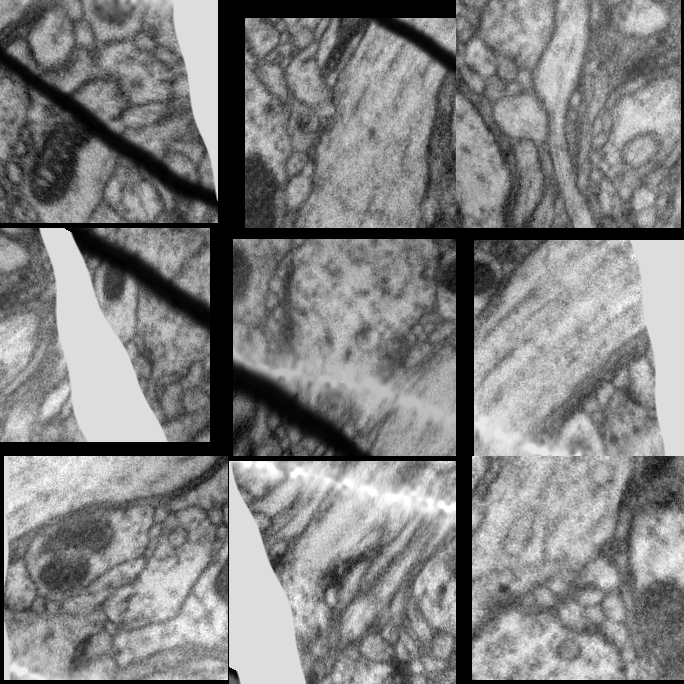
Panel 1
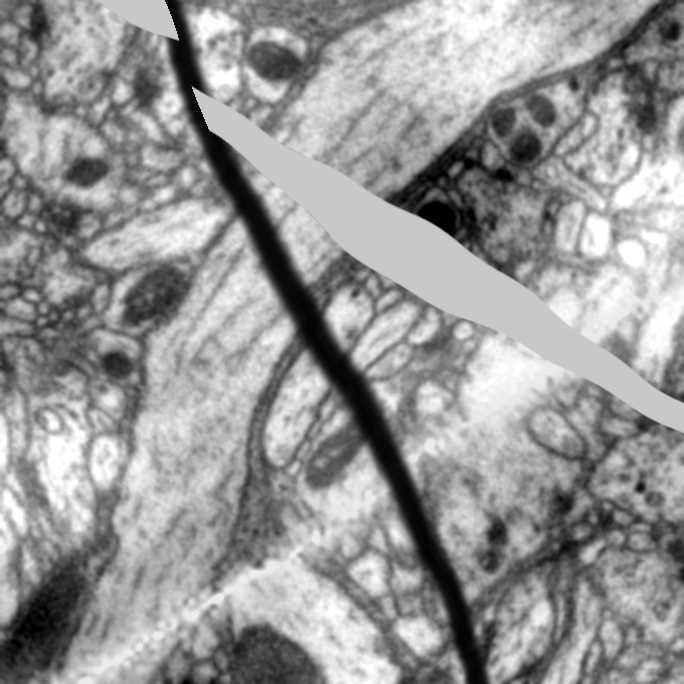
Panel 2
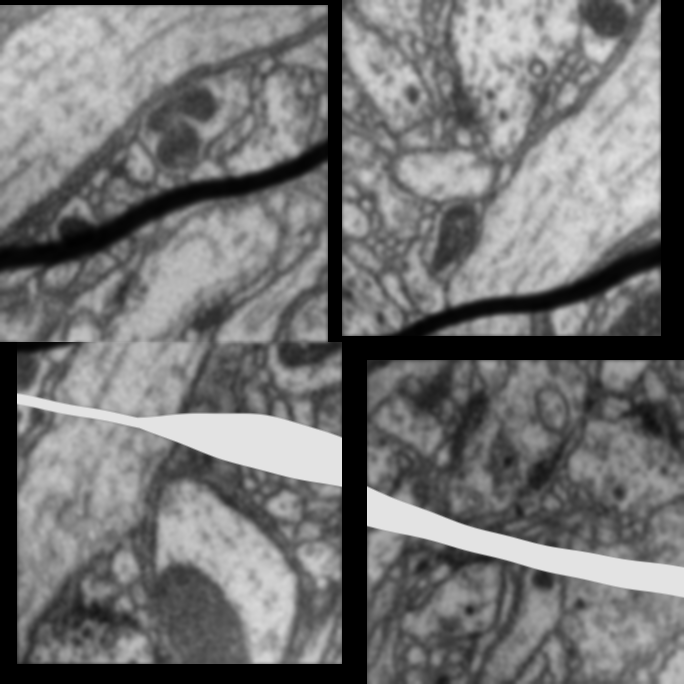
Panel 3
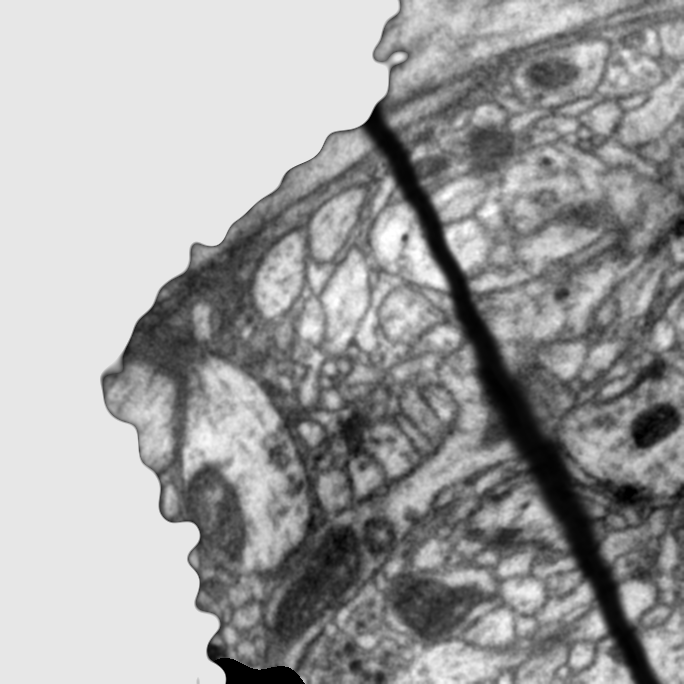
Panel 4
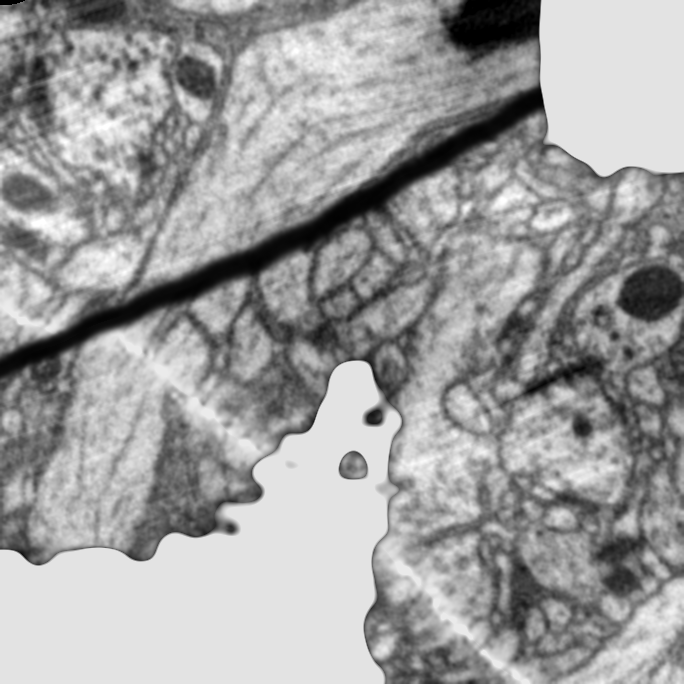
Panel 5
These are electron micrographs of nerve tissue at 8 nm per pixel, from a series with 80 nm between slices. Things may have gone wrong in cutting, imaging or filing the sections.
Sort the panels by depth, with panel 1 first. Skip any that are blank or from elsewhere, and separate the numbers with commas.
1, 3, 2, 5, 4

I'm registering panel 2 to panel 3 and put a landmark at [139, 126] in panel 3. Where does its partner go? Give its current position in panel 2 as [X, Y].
[485, 123]

